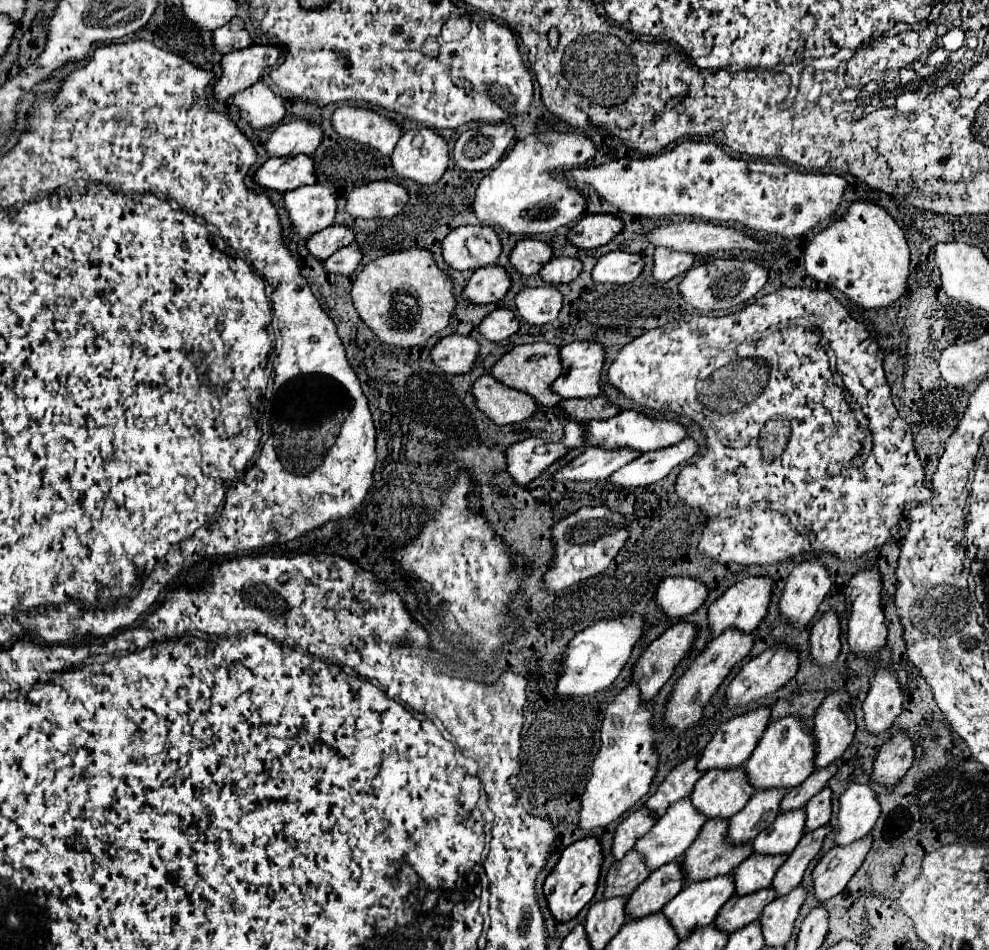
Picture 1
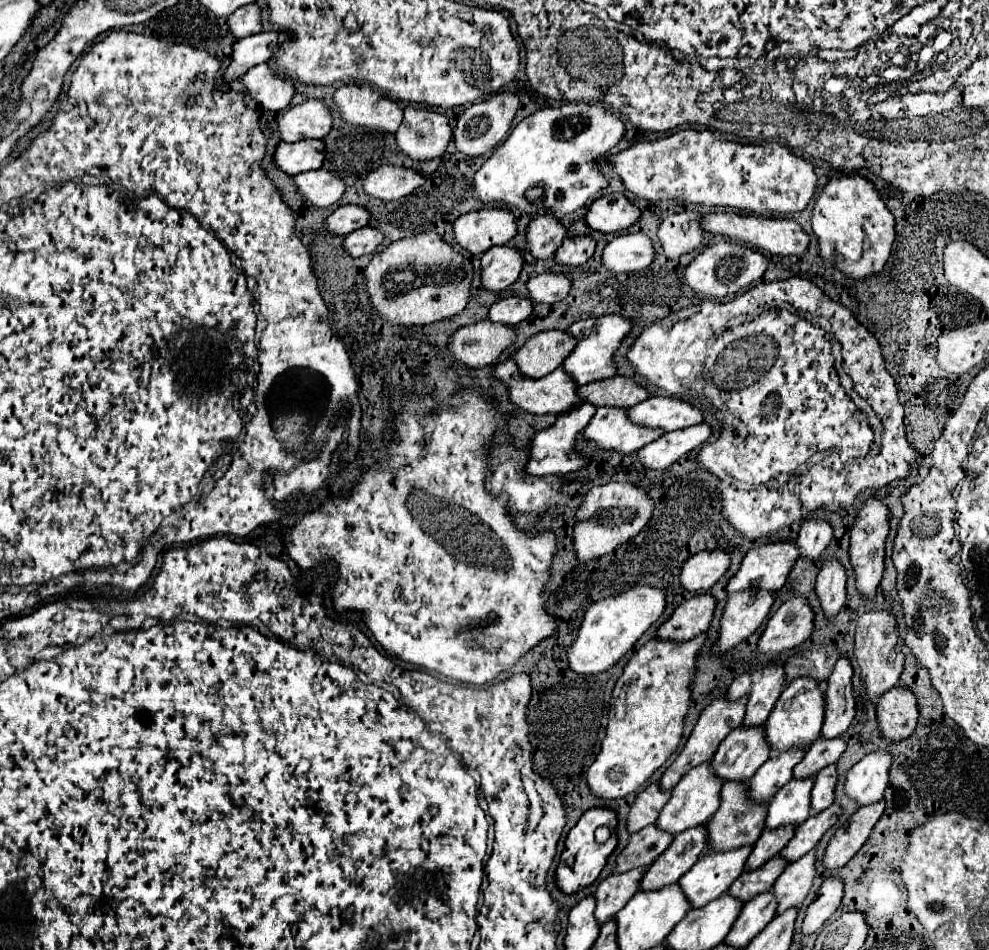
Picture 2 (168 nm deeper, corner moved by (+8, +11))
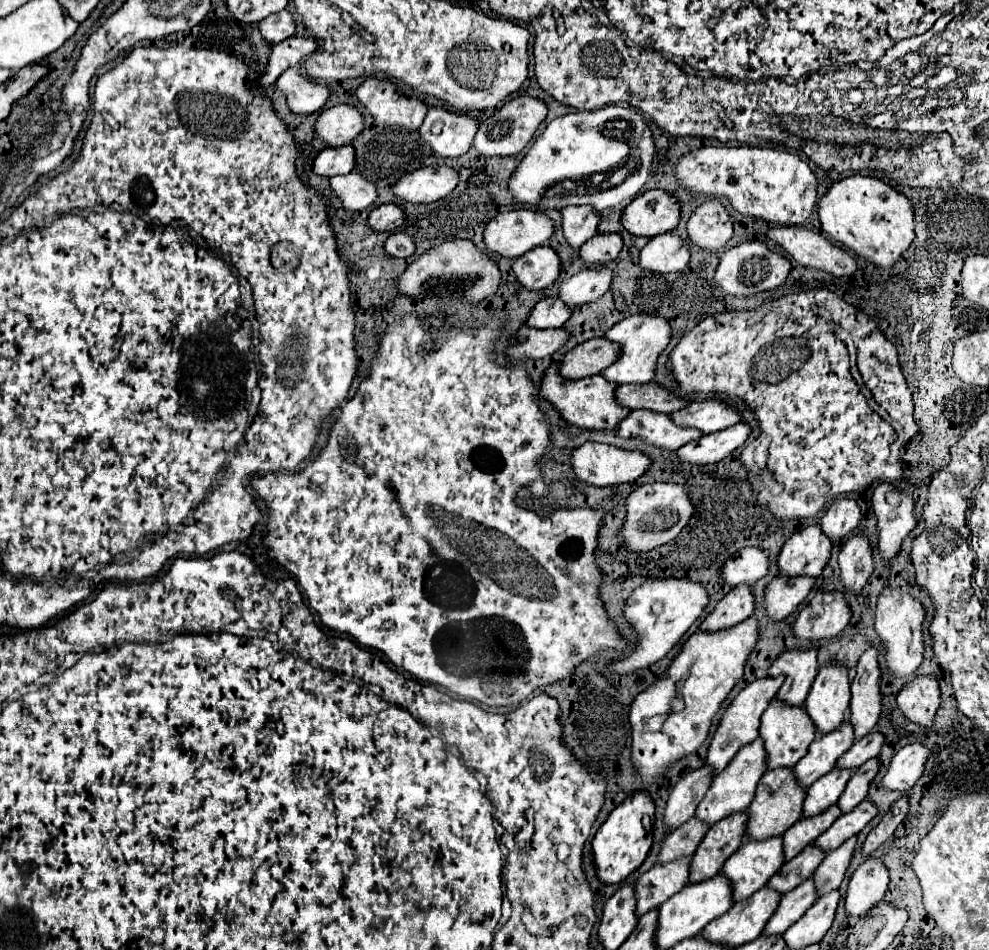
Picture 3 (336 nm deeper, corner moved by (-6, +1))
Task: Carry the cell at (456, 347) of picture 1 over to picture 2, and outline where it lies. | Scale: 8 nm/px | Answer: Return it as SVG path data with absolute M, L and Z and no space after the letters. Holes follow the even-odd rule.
M483 320L471 326L461 326L457 332L453 332L447 348L453 360L457 360L459 364L479 368L493 364L499 358L499 354L507 346L511 346L513 340L513 328Z

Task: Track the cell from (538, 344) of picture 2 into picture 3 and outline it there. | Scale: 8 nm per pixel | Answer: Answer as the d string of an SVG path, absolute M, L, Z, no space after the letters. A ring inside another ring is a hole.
M591 338L565 354L561 370L565 378L581 380L587 376L601 374L619 358L619 346L607 338Z

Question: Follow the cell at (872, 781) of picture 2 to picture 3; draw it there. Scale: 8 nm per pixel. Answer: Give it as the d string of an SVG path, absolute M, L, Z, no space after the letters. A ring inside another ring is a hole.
M919 742L901 748L893 756L889 770L883 778L885 788L903 790L903 792L911 790L915 786L915 782L921 778L921 774L925 772L927 758L929 758L929 748Z

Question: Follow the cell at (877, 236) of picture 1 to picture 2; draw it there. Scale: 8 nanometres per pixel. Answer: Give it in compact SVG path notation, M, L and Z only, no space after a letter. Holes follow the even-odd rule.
M861 176L831 180L825 190L819 194L813 210L813 232L819 242L819 256L833 264L837 270L847 274L851 280L865 280L877 272L881 272L891 256L893 240L895 240L895 218L887 210L885 202L875 192L873 184Z

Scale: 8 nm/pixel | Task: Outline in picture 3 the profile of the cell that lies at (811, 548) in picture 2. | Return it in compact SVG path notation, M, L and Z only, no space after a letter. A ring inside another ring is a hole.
M839 498L827 508L825 516L821 518L821 528L835 542L835 540L843 540L849 532L853 532L861 518L863 514L857 500Z

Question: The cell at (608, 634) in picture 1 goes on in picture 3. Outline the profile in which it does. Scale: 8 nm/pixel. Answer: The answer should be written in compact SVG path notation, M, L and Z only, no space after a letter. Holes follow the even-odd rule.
M655 578L639 586L627 600L623 612L625 620L637 632L637 646L629 656L611 662L609 670L617 674L627 674L639 668L647 668L653 662L659 662L703 614L707 604L709 592L705 590L705 586L701 582L693 582L687 578Z

